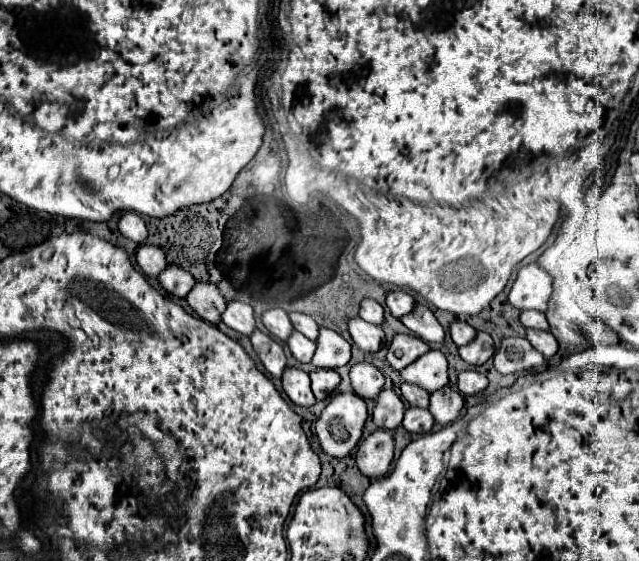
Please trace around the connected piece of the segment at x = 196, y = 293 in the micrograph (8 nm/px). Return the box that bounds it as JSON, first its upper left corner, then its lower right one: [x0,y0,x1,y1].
[186,282,226,324]

